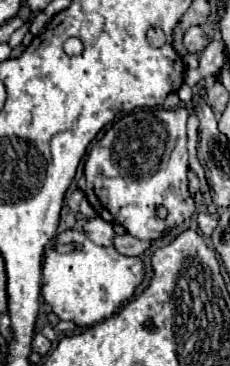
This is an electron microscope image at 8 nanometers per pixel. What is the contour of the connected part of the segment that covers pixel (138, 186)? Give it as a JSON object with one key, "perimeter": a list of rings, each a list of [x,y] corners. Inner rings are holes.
{"perimeter":[[[180,107],[180,109],[138,109],[134,113],[124,115],[122,119],[114,121],[112,127],[104,133],[100,141],[94,143],[86,157],[84,175],[86,175],[86,197],[90,205],[96,209],[96,213],[108,221],[122,225],[126,233],[130,233],[136,239],[146,241],[158,241],[164,237],[166,229],[174,229],[180,223],[184,223],[194,211],[196,203],[194,197],[188,191],[188,151],[186,151],[186,119],[192,113],[192,107]],[[164,205],[168,209],[166,219],[156,217],[156,207]]]}

